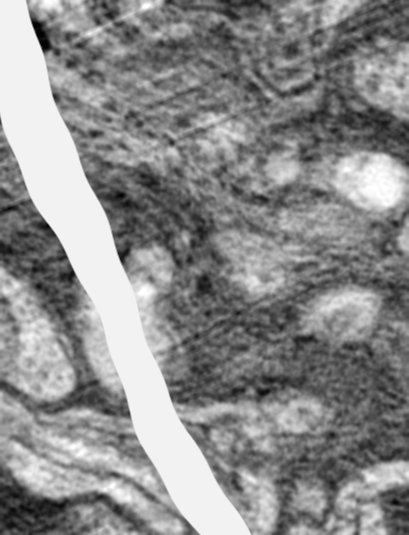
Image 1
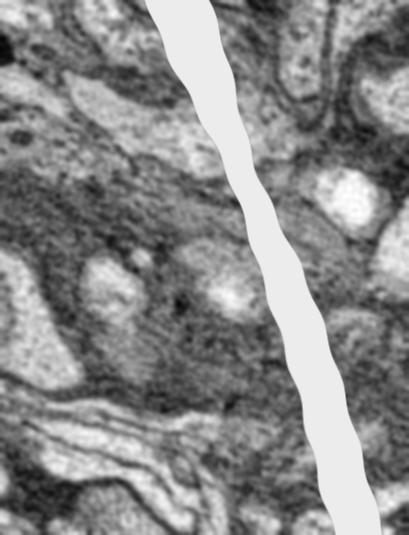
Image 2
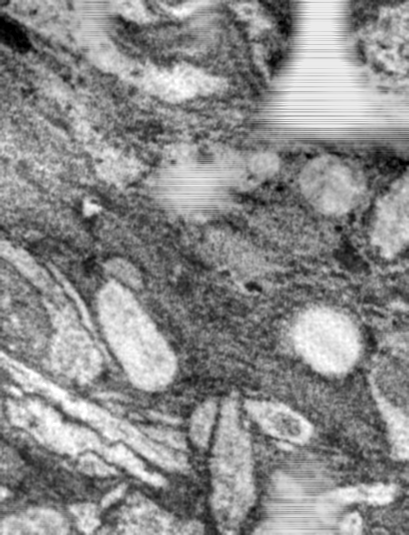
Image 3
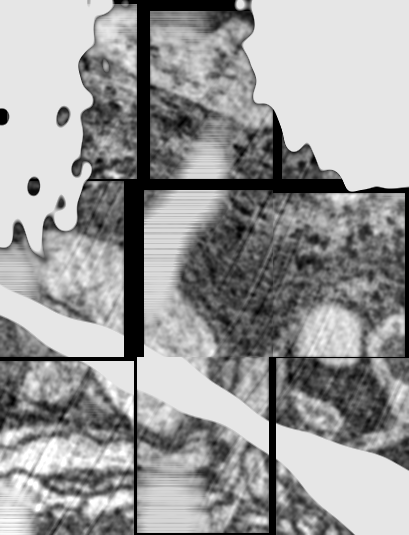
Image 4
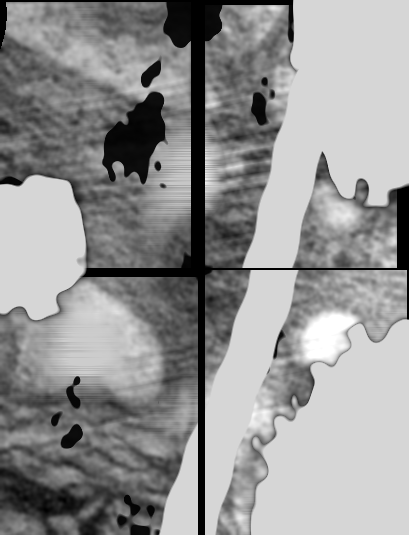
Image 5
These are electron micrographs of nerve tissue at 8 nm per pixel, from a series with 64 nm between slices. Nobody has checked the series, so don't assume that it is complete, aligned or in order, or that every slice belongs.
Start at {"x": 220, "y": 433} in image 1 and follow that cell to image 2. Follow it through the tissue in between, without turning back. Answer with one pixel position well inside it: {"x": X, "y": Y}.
{"x": 185, "y": 470}

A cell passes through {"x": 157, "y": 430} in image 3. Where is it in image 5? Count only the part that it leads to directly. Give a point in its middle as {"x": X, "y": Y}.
{"x": 153, "y": 444}

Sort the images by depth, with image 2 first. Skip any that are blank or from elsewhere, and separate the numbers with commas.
2, 1, 3, 5, 4

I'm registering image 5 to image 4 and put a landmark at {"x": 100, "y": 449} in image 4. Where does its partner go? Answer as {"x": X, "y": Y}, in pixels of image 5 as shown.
{"x": 89, "y": 426}

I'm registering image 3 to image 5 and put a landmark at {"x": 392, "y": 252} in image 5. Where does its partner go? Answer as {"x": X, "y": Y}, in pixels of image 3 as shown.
{"x": 393, "y": 234}

